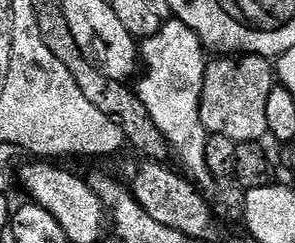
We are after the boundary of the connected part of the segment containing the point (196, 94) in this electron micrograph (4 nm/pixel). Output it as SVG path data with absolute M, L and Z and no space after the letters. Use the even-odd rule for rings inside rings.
M172 17L169 23L167 20L161 26L158 33L154 33L154 37L139 44L138 59L142 64L142 74L139 76L140 84L135 85L134 91L150 121L160 131L174 159L176 155L177 161L181 163L179 166L183 174L200 185L209 182L210 176L204 160L209 133L200 120L202 85L210 62L203 41L198 33L194 33L194 29Z

